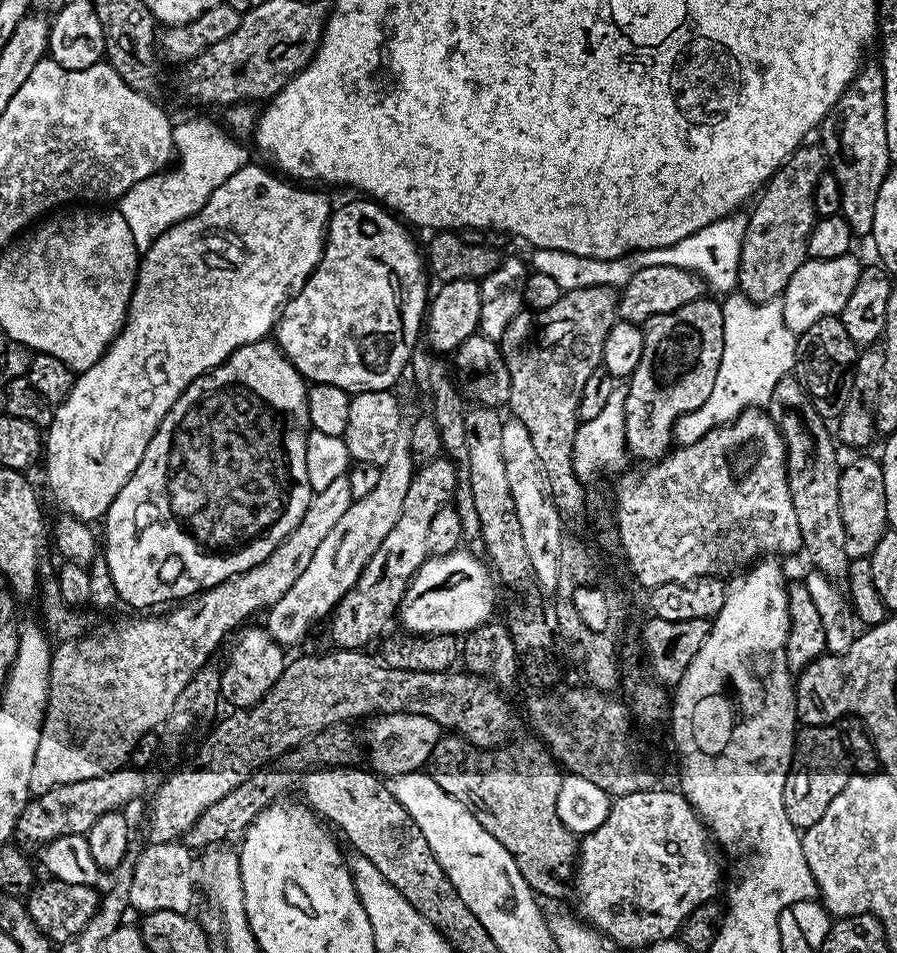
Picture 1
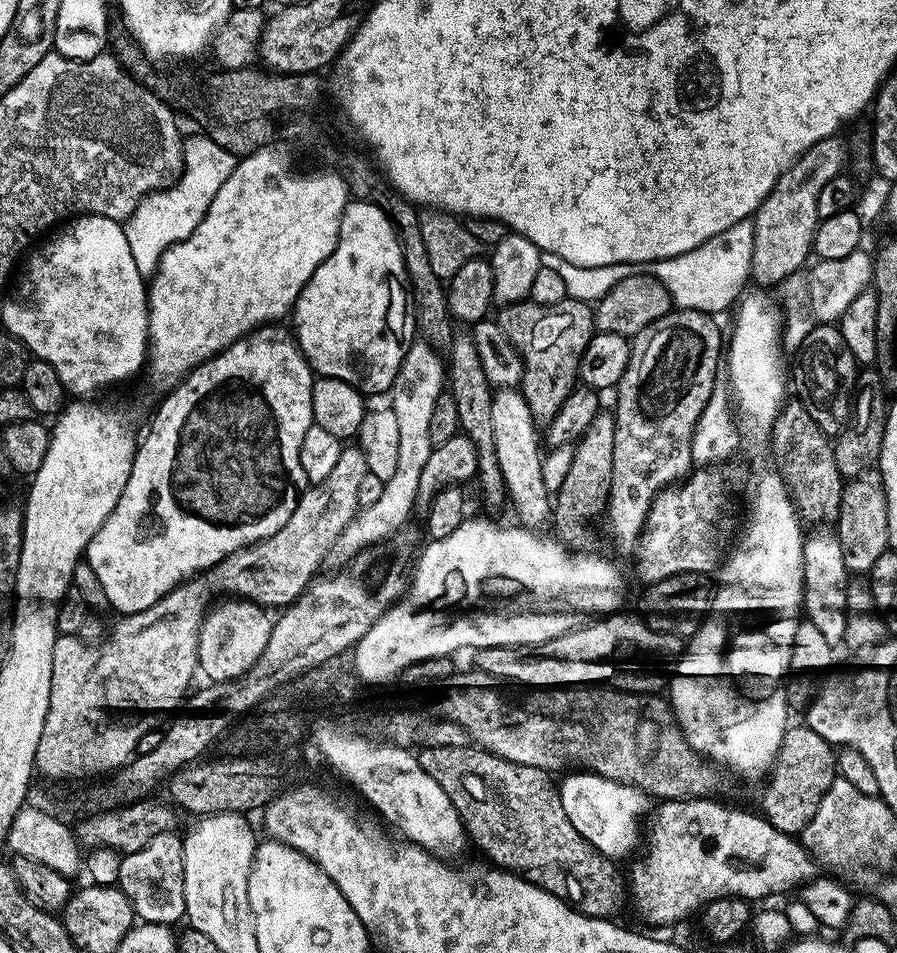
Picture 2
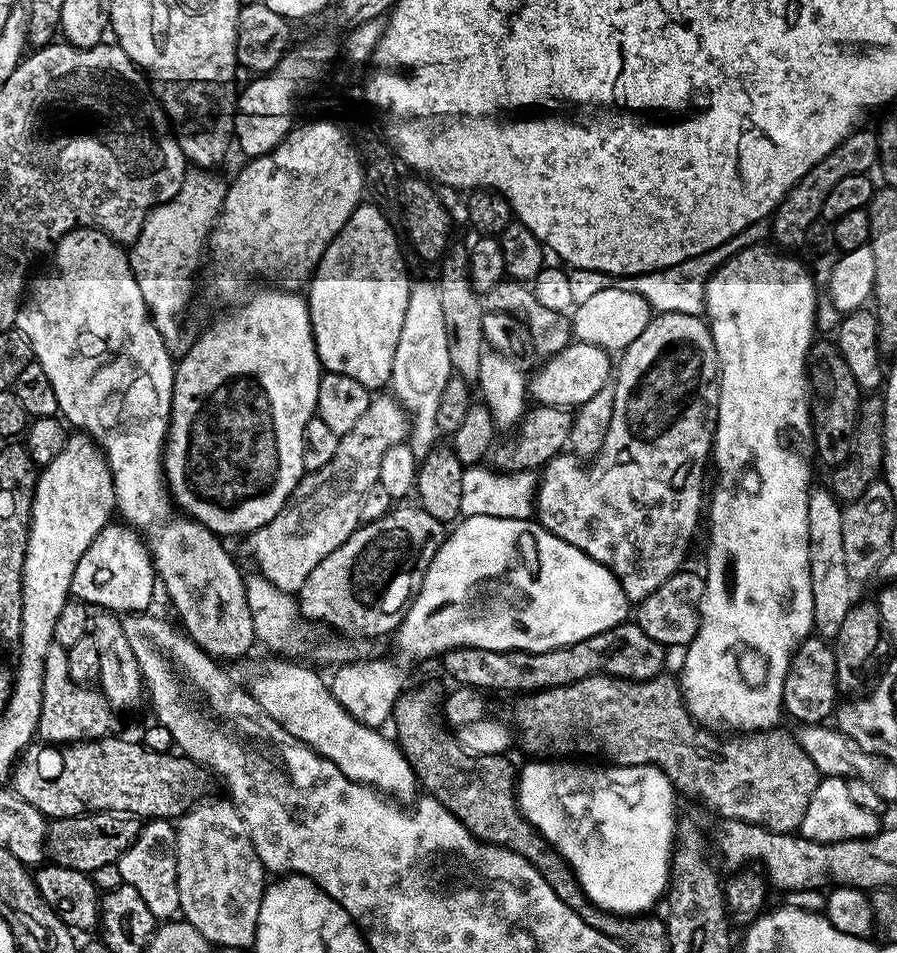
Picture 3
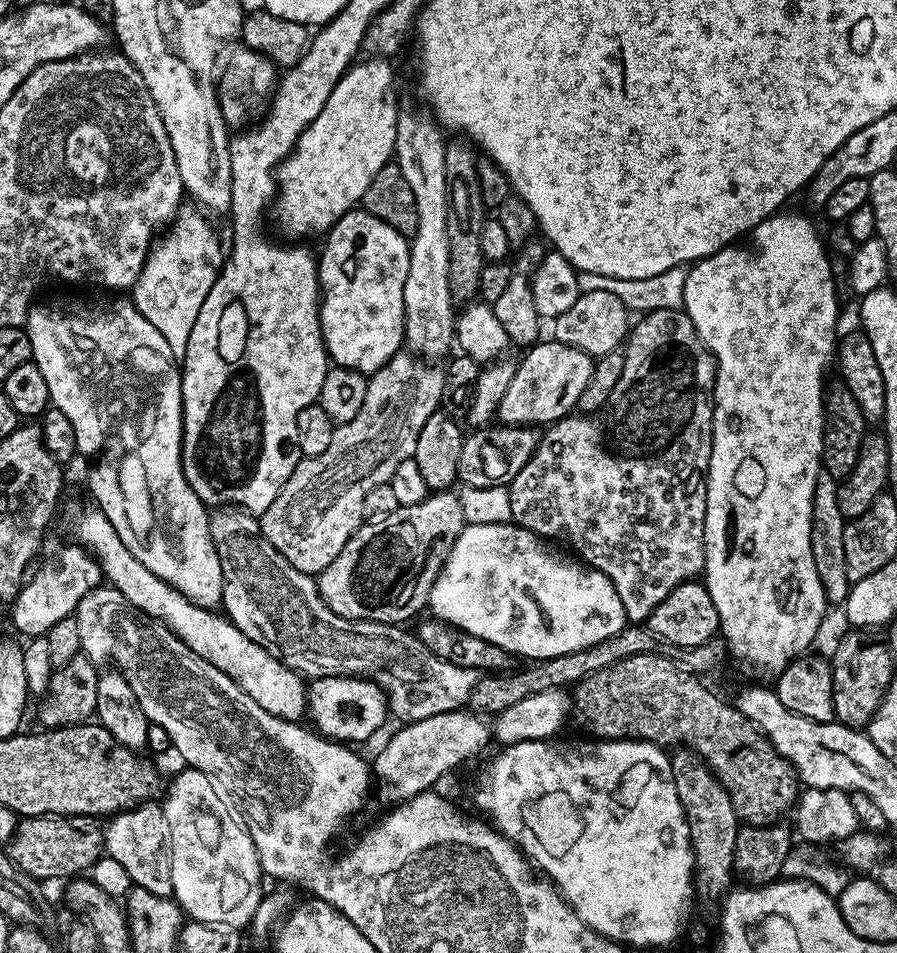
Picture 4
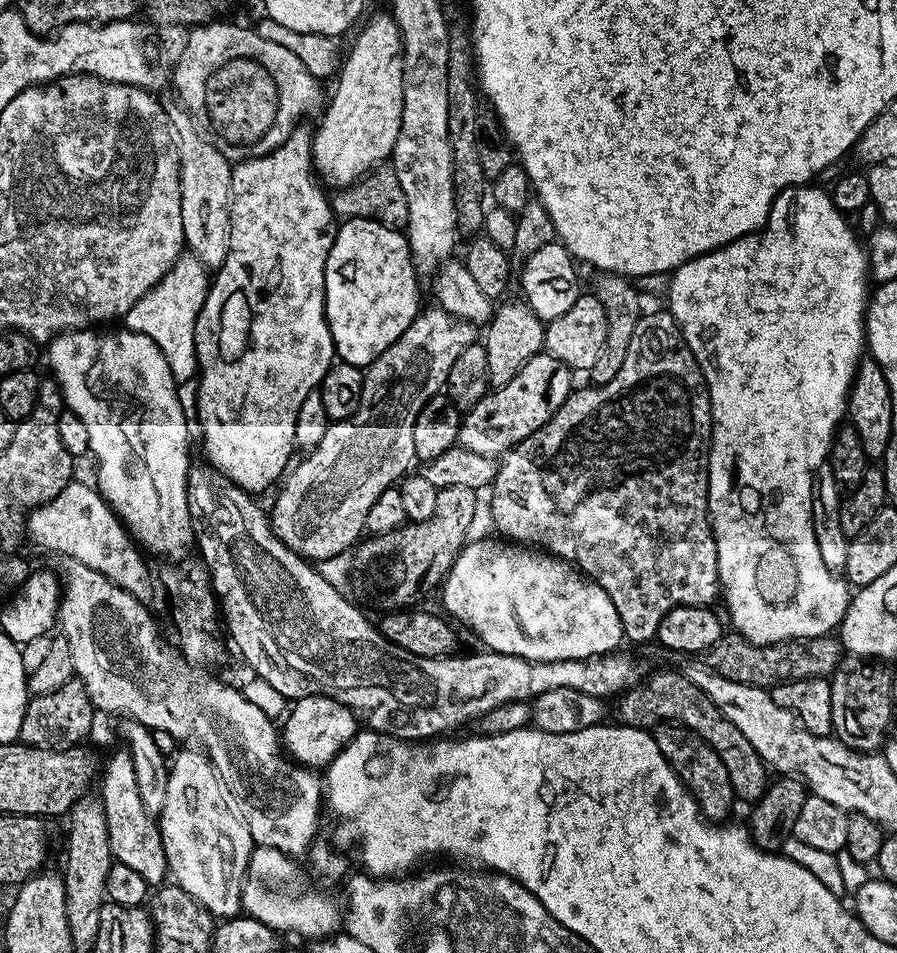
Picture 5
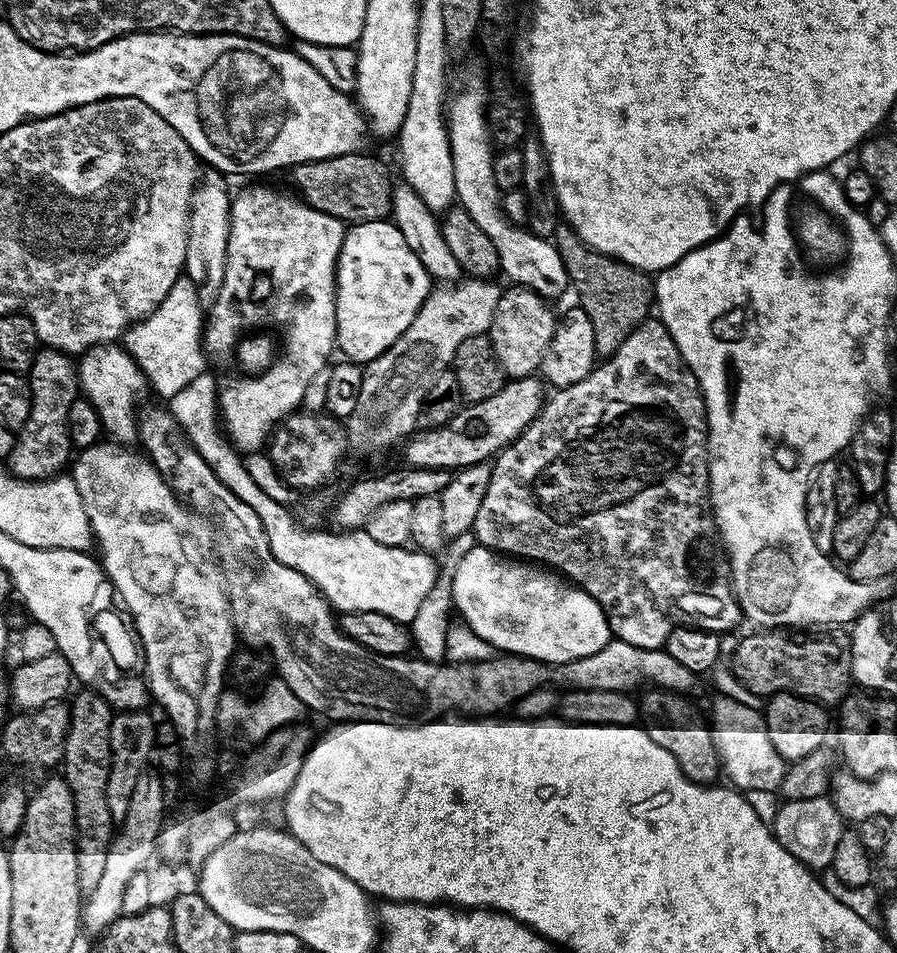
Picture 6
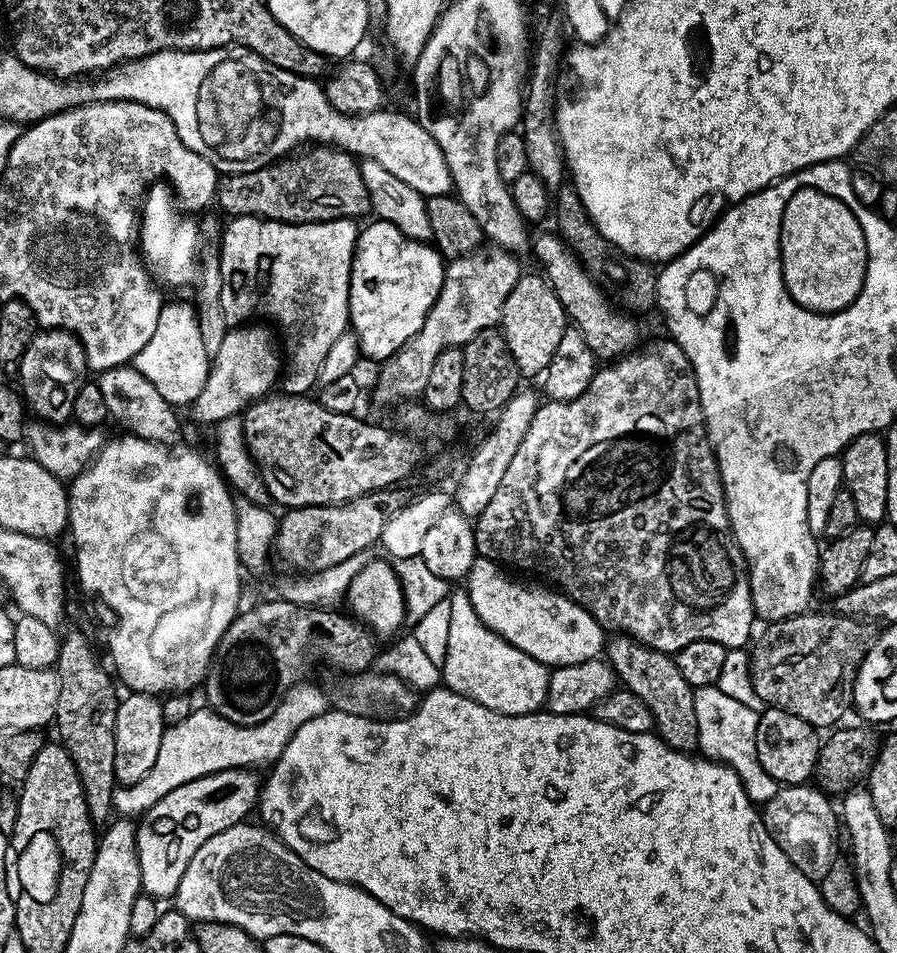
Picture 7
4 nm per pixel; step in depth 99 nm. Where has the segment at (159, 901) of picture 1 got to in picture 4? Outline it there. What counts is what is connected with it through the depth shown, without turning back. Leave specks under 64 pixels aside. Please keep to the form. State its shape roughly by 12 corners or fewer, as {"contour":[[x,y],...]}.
{"contour":[[159,803],[117,812],[110,859],[135,887],[172,896],[170,826]]}

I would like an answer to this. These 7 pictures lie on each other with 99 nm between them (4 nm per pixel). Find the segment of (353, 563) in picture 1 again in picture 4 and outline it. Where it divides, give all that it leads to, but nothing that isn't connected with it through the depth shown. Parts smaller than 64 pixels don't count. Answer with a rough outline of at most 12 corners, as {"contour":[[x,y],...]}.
{"contour":[[427,111],[397,115],[394,163],[418,214],[404,338],[449,355],[457,313],[446,238],[446,136]]}

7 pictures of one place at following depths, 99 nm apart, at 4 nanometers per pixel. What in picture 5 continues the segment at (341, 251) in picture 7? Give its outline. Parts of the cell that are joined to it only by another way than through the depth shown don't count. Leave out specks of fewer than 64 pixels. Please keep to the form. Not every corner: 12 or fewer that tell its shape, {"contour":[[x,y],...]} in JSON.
{"contour":[[311,131],[233,167],[196,323],[205,461],[284,476],[332,369]]}

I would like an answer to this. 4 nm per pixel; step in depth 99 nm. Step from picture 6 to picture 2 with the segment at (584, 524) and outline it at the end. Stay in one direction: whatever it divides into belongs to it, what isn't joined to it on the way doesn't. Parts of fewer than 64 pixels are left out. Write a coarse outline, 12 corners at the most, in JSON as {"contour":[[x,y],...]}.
{"contour":[[707,312],[631,341],[614,389],[608,536],[635,553],[657,494],[693,471],[722,368]]}

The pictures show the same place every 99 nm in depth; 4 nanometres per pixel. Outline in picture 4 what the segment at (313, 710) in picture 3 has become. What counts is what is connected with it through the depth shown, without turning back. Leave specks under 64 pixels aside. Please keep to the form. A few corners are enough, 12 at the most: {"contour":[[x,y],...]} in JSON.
{"contour":[[98,510],[77,541],[103,579],[283,720],[305,719],[299,672],[227,615],[138,562]]}

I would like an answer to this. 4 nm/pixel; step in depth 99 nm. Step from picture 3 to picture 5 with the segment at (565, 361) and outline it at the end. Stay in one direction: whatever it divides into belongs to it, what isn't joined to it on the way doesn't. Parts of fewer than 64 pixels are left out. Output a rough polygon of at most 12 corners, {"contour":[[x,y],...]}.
{"contour":[[530,358],[460,421],[459,447],[503,457],[574,391],[573,369]]}

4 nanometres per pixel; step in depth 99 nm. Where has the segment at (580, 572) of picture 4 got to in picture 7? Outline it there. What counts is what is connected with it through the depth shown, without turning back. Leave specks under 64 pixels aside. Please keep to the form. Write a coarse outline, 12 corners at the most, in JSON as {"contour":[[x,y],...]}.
{"contour":[[495,560],[466,577],[487,628],[549,666],[605,651],[605,629],[555,587]]}

